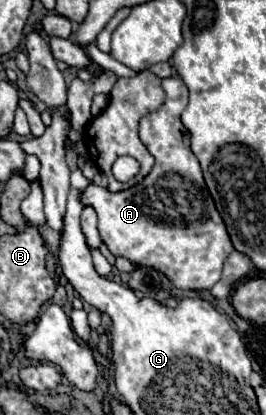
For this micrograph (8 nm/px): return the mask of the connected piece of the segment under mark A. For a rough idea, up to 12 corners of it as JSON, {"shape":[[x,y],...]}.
{"shape":[[189,91],[139,121],[155,157],[137,187],[89,183],[115,257],[181,291],[211,289],[233,245],[179,119]]}

